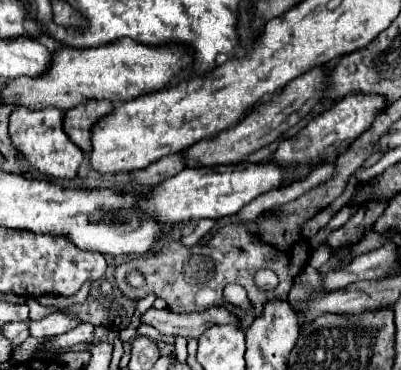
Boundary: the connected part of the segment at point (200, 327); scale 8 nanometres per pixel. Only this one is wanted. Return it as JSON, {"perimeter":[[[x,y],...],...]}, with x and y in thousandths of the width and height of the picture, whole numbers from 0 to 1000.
{"perimeter":[[[539,824],[529,835],[499,846],[434,846],[419,835],[384,835],[374,830],[354,851],[354,873],[369,873],[404,895],[409,905],[454,905],[454,911],[499,911],[514,889],[559,873],[594,873],[599,862],[574,846],[564,830]]]}

